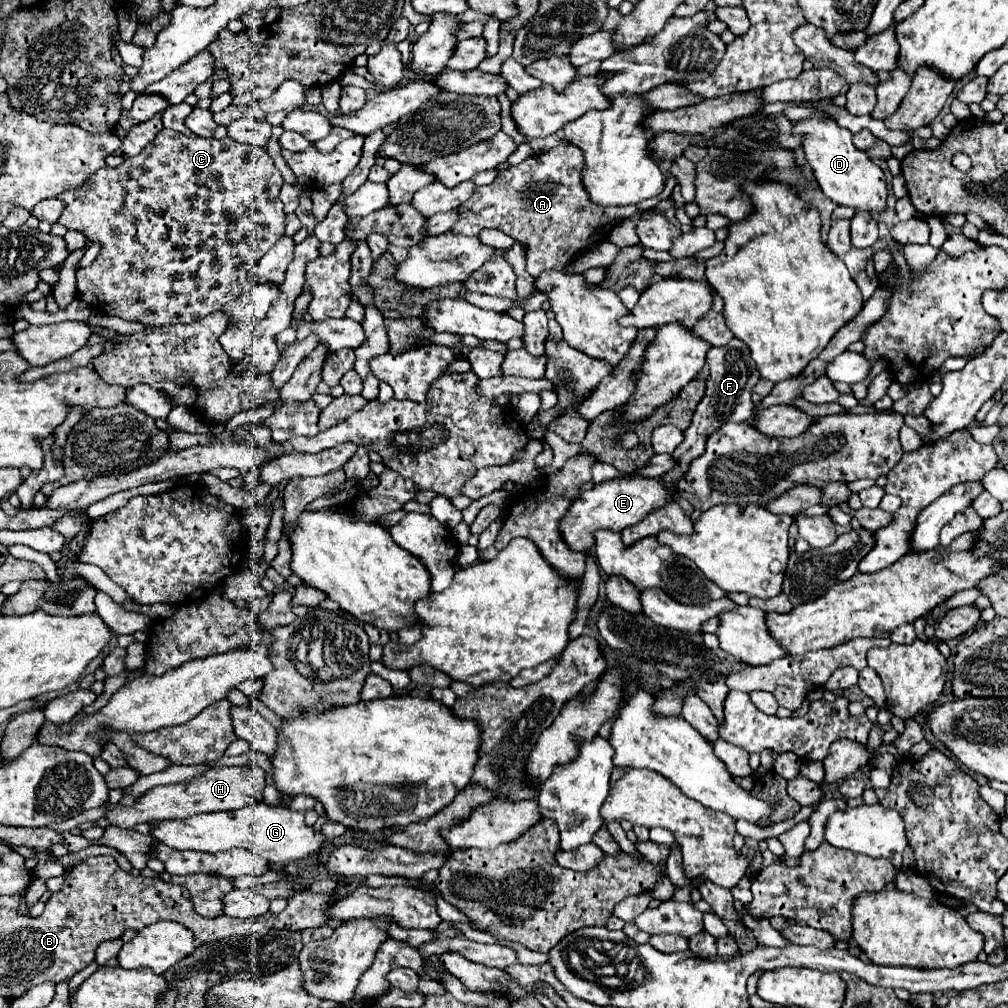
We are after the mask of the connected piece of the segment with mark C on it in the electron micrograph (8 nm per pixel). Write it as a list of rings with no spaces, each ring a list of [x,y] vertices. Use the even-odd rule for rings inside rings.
[[[164,128],[156,136],[156,140],[152,140],[152,144],[148,144],[148,148],[144,148],[144,152],[140,152],[140,156],[128,158],[116,168],[104,166],[84,186],[80,186],[76,190],[68,190],[68,192],[58,196],[66,204],[66,210],[64,210],[64,214],[60,216],[58,222],[64,224],[66,228],[74,228],[74,230],[84,232],[86,238],[90,238],[92,242],[102,244],[102,250],[96,256],[96,260],[90,266],[80,268],[76,272],[78,298],[88,302],[92,306],[92,310],[96,310],[100,314],[112,314],[112,316],[120,316],[124,320],[138,320],[138,322],[142,322],[144,326],[150,326],[150,328],[152,326],[176,324],[176,322],[190,324],[190,322],[196,322],[196,320],[216,312],[220,306],[224,306],[226,302],[238,298],[240,294],[244,294],[252,288],[252,268],[254,268],[254,264],[284,234],[286,214],[282,210],[280,188],[282,188],[280,170],[274,166],[274,162],[268,156],[266,148],[254,148],[250,144],[240,144],[238,140],[234,140],[230,136],[226,136],[224,140],[212,140],[212,138],[204,138],[204,136],[184,136],[180,132],[172,132],[172,130]]]

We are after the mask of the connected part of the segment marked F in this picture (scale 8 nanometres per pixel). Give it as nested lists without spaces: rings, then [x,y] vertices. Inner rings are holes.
[[[734,338],[726,346],[710,348],[706,354],[706,362],[710,366],[710,376],[706,380],[706,394],[694,412],[692,424],[684,430],[682,444],[672,454],[676,460],[680,460],[680,464],[672,472],[664,474],[666,484],[676,482],[688,470],[688,464],[704,452],[704,444],[712,430],[720,428],[720,424],[724,424],[724,422],[746,422],[754,410],[750,394],[752,394],[752,388],[756,386],[756,382],[760,380],[760,374],[756,370],[756,364],[750,356],[748,346],[742,340]]]

